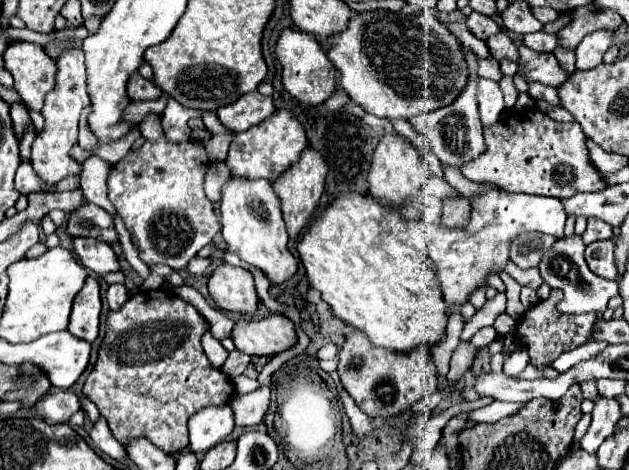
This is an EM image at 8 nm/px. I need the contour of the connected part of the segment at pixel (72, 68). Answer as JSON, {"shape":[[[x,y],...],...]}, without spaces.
{"shape":[[[70,48],[60,54],[58,58],[58,74],[56,74],[56,90],[48,94],[42,116],[46,118],[46,128],[42,134],[36,136],[32,144],[32,164],[38,176],[48,182],[56,184],[58,180],[66,176],[80,174],[80,166],[74,158],[68,156],[70,148],[78,144],[78,118],[84,106],[90,104],[88,92],[86,92],[86,66],[84,66],[84,52],[80,48]]]}

